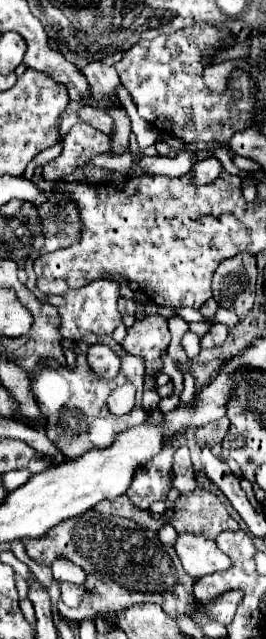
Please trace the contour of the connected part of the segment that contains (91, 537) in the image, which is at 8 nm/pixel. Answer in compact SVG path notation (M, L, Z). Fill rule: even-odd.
M94 511L78 515L76 519L66 519L54 531L44 535L40 541L24 543L28 555L38 561L50 565L56 555L68 555L76 565L86 569L86 587L90 591L92 607L98 613L104 611L120 611L134 603L160 603L170 617L186 615L190 617L194 611L206 611L220 623L230 623L236 607L242 599L242 591L228 591L214 599L208 605L200 605L192 599L192 577L180 567L180 561L172 547L166 547L158 541L154 531L142 529L130 519L122 517L106 517ZM140 555L144 559L140 567ZM164 573L164 577L162 577Z

